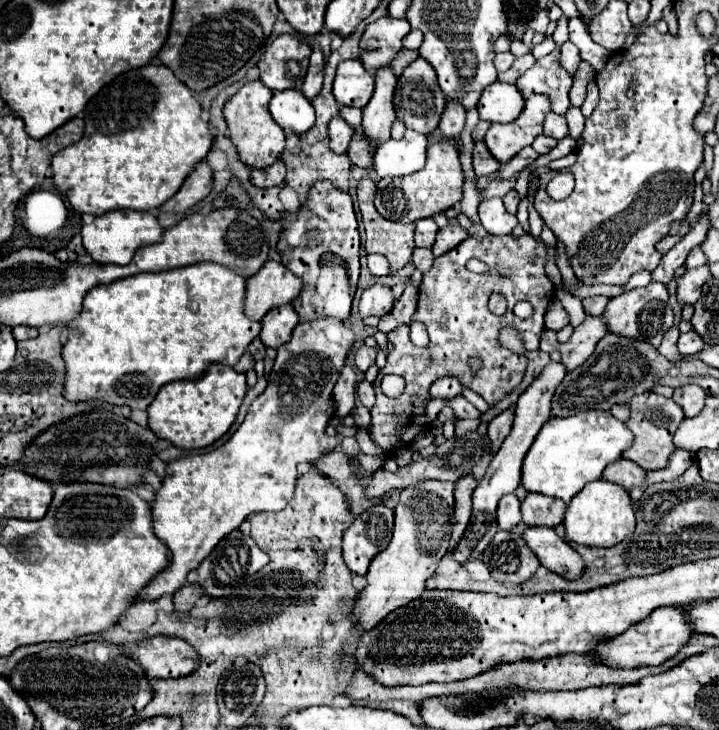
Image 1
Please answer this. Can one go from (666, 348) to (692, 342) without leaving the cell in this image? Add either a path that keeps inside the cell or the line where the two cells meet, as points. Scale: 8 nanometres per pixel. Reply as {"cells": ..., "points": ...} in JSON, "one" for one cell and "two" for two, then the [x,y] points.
{"cells":"two","points":[[681,334],[680,338],[678,339],[677,346],[678,351],[684,357]]}

